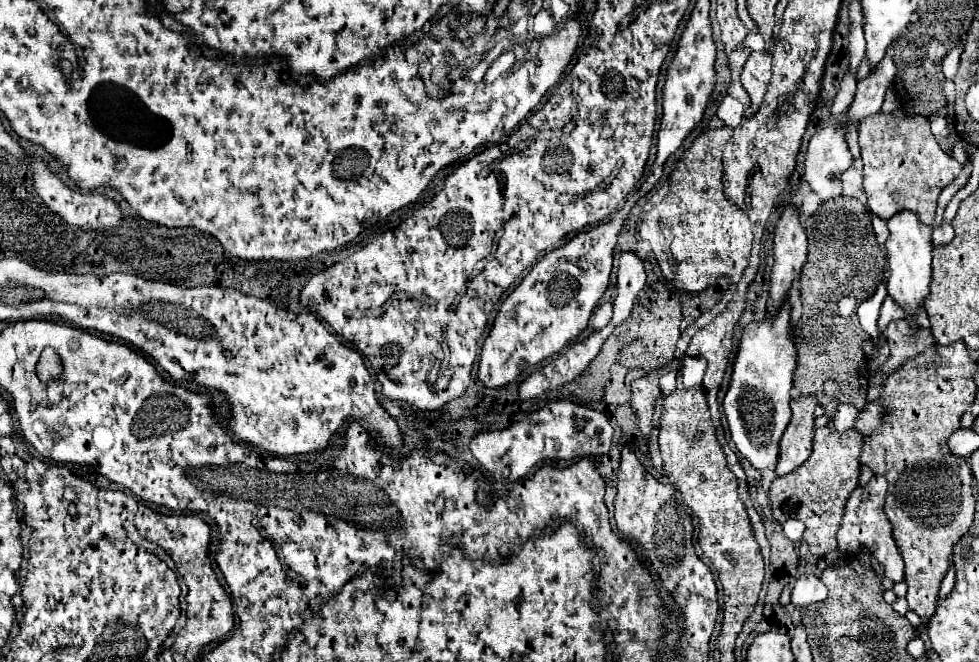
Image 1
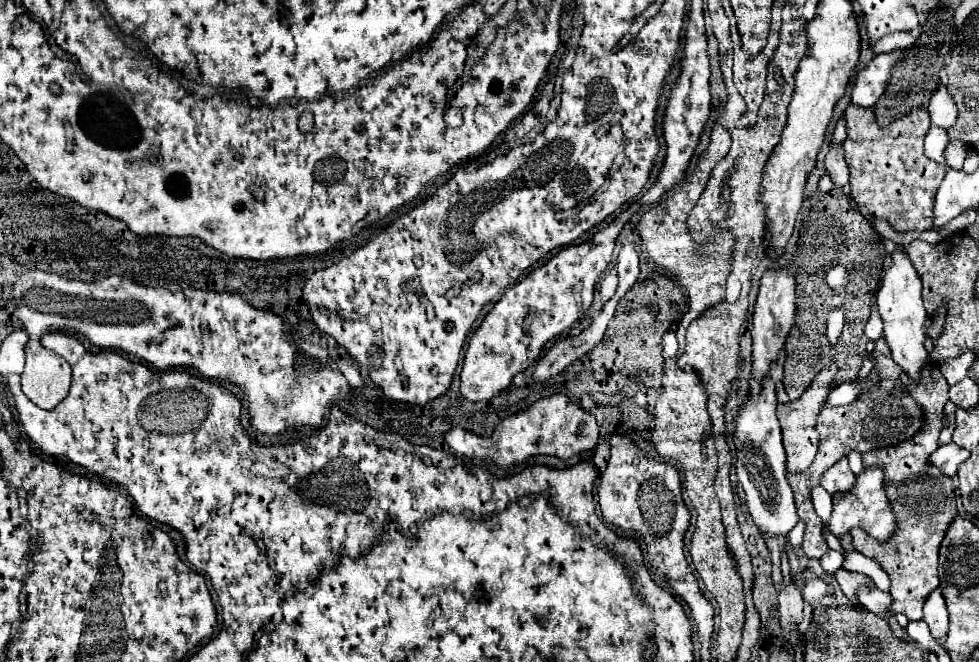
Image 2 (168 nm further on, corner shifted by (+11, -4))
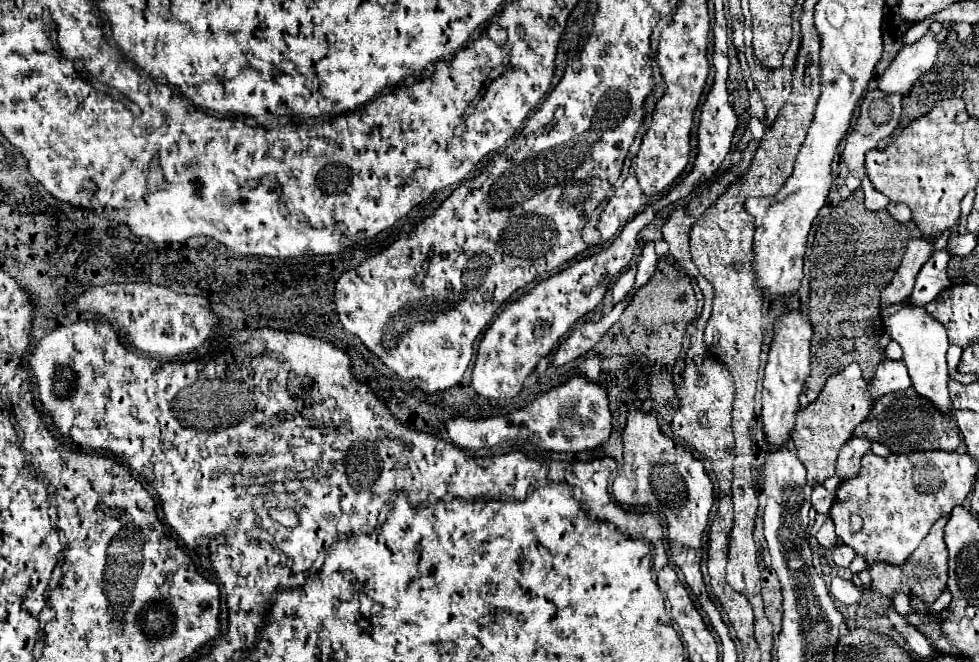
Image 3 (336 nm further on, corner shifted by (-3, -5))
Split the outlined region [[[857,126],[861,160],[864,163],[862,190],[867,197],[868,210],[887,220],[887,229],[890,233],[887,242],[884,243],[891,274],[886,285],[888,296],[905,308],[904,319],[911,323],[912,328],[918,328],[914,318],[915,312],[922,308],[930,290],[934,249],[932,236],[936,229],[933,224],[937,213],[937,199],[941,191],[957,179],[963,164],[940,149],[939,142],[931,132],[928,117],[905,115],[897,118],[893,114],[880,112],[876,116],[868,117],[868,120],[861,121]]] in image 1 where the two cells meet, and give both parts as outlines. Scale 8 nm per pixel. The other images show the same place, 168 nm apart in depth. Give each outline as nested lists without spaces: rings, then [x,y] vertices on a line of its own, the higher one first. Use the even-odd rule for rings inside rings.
[[[880,112],[857,126],[864,163],[862,190],[867,197],[868,210],[885,220],[898,211],[913,211],[925,225],[933,225],[937,199],[941,191],[957,179],[963,164],[940,149],[931,132],[930,119],[921,115],[897,118]]]
[[[898,211],[887,220],[889,237],[884,243],[886,260],[888,260],[889,280],[887,281],[888,296],[905,308],[905,318],[912,328],[918,328],[914,318],[918,308],[922,308],[924,299],[929,295],[932,276],[932,251],[934,249],[932,236],[935,232],[933,225],[925,225],[917,213],[913,211]]]

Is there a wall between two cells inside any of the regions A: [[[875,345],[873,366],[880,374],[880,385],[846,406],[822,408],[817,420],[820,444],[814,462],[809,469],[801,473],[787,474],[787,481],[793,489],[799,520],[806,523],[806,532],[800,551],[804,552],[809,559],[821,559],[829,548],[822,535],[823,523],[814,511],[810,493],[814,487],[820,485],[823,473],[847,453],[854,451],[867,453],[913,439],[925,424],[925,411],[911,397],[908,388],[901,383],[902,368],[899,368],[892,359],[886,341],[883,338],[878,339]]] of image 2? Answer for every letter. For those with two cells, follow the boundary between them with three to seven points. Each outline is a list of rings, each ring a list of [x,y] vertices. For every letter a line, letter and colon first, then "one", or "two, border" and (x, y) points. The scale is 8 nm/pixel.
A: one

